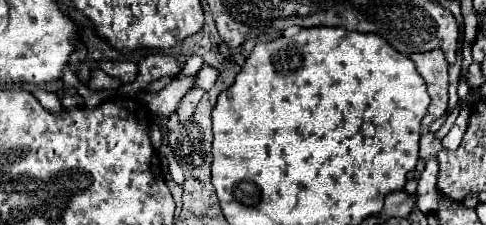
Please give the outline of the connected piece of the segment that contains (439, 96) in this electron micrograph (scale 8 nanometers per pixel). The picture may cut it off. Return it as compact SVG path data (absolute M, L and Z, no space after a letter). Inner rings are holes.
M430 50L422 54L410 56L418 74L424 78L428 86L428 94L432 98L426 116L422 118L422 126L428 128L436 118L446 112L448 106L448 64L440 50Z

